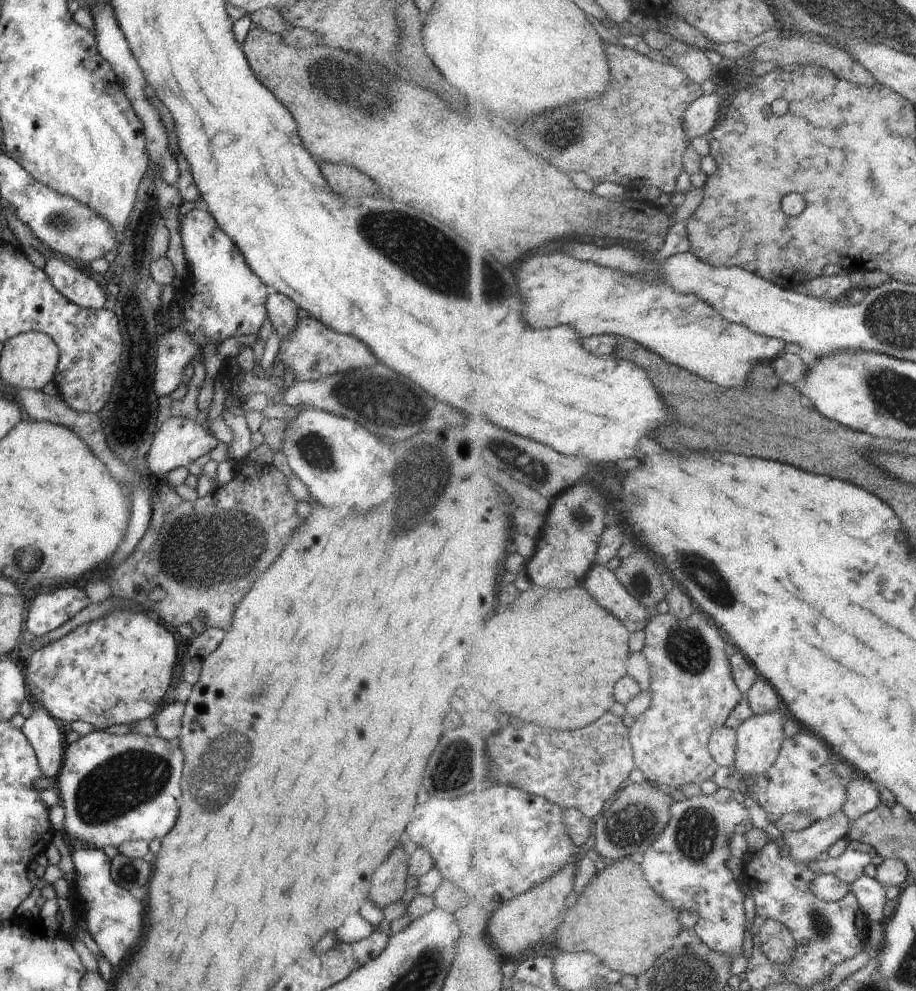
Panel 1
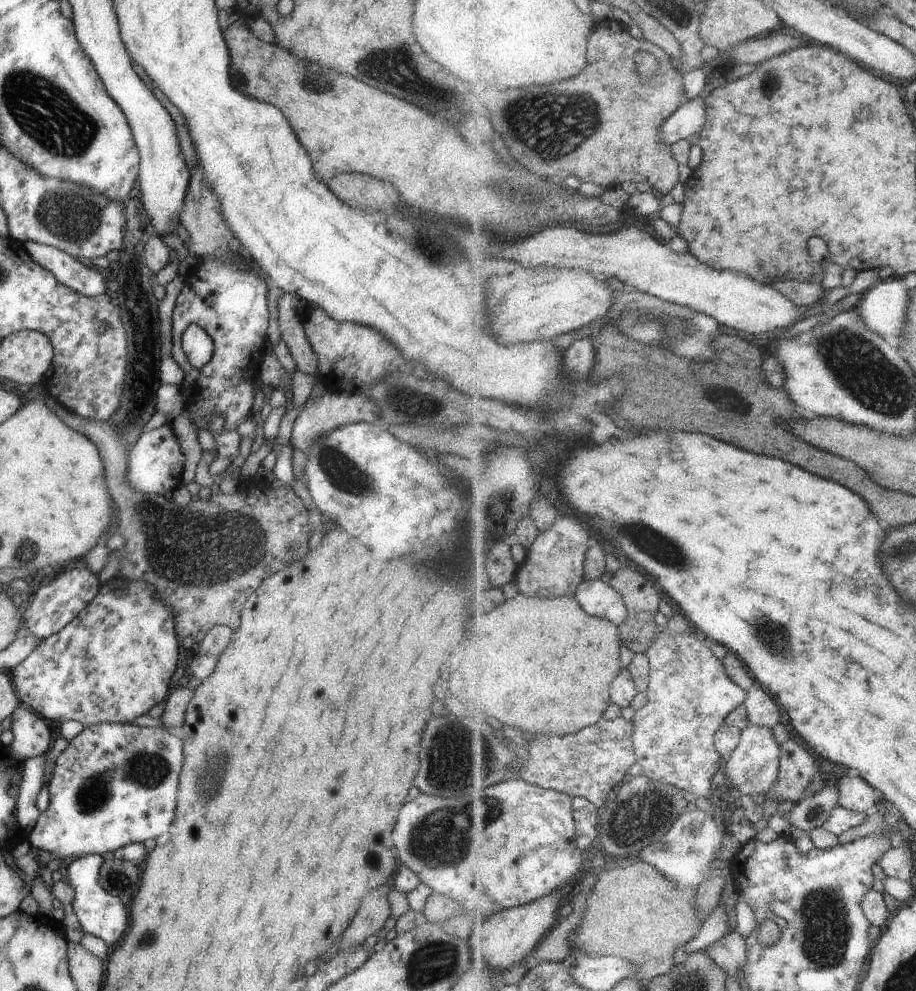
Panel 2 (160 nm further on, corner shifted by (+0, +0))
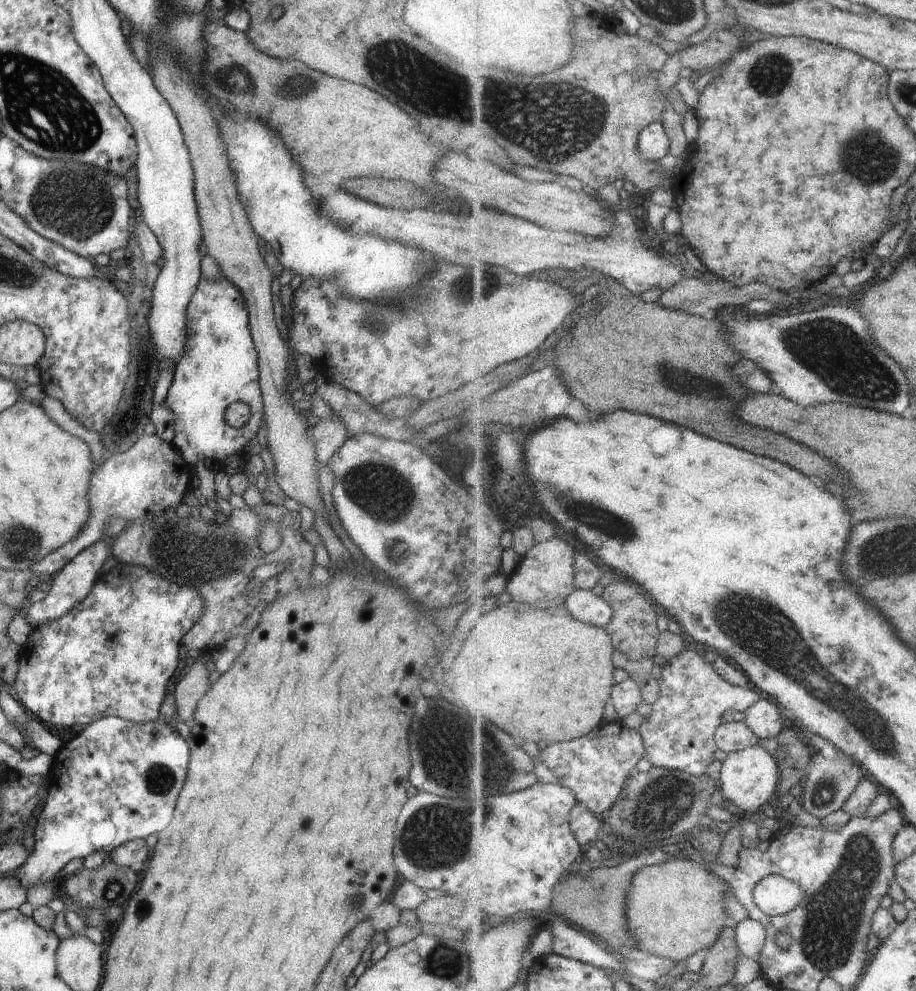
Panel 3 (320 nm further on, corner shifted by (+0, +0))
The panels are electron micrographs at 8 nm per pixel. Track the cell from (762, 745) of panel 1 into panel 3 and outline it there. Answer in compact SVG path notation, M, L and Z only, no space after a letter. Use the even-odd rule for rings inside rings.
M758 743L746 750L727 755L722 762L722 774L718 784L722 786L720 793L729 802L729 809L737 811L742 816L759 817L761 810L767 804L773 804L775 792L780 782L781 770L776 756Z

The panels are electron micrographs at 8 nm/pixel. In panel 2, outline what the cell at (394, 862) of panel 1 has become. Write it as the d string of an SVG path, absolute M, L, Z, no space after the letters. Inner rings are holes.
M385 882L363 896L357 913L338 937L340 950L351 950L359 946L367 936L376 934L384 926L384 922L391 915L391 906L387 900L391 887Z

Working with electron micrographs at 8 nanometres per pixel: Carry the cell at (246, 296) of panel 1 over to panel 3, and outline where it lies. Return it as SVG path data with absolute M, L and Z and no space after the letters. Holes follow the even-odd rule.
M223 276L219 278L200 278L185 306L185 342L183 342L184 360L179 358L174 362L174 373L165 400L165 406L173 414L173 429L175 436L170 444L175 446L184 462L194 467L197 459L209 458L220 464L223 458L230 459L230 467L222 469L232 472L240 466L238 455L241 450L256 438L261 426L263 411L262 397L258 384L258 359L251 332L249 331L249 316L245 308L245 298L233 282ZM233 401L244 402L251 411L249 420L241 428L226 425L224 412Z

